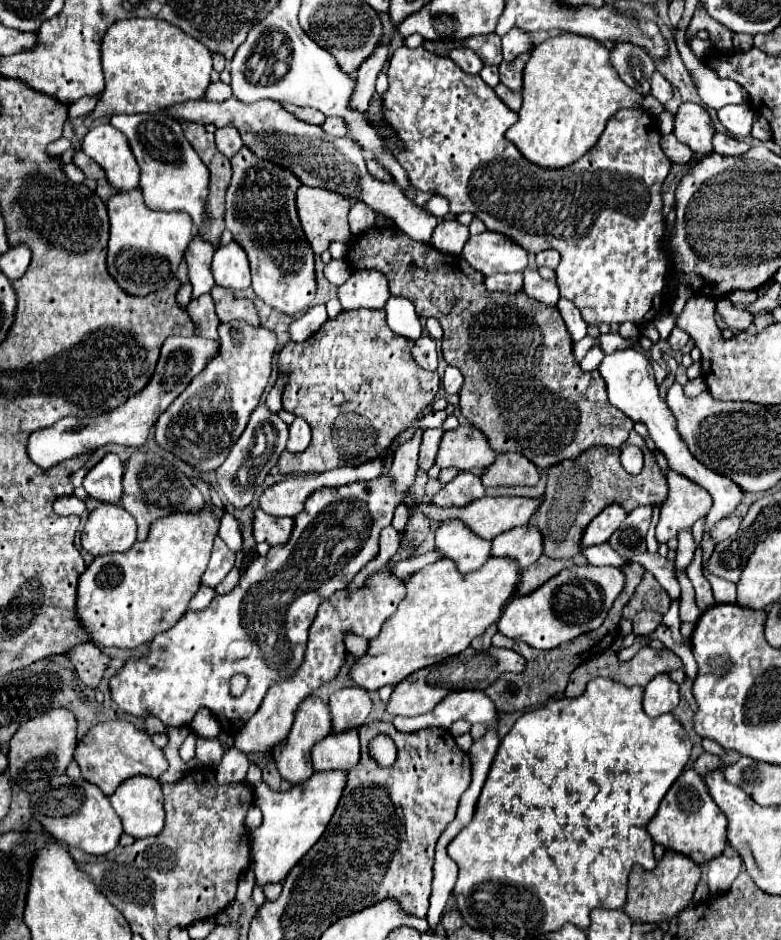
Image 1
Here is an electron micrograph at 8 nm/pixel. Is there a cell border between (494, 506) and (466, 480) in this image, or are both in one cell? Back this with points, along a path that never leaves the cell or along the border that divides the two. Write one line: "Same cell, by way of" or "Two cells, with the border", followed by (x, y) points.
Two cells, with the border (432, 502), (435, 505), (438, 505), (439, 507), (464, 507), (465, 505), (471, 503), (472, 500), (480, 499), (481, 497), (484, 497), (486, 494)

